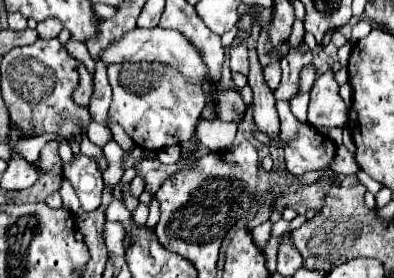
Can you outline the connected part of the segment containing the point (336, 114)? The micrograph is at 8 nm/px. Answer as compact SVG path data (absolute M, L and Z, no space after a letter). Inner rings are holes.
M333 71L321 75L311 87L311 103L307 123L315 129L333 129L347 125L347 107L339 97Z

